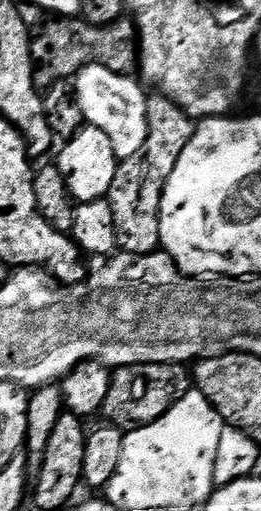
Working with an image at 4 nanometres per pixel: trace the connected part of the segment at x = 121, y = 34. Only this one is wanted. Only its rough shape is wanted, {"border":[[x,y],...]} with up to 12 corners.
{"border":[[50,18],[33,33],[34,85],[51,88],[103,64],[139,67],[130,18]]}

